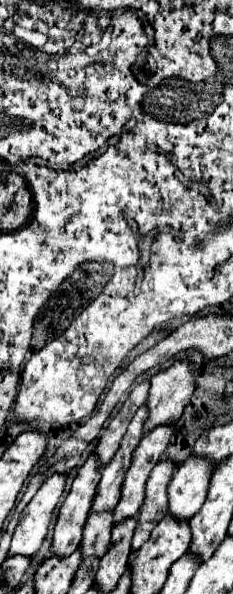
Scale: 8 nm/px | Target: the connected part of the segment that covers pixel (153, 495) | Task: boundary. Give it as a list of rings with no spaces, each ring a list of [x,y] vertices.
[[[165,457],[151,471],[149,481],[147,481],[147,491],[145,491],[145,503],[139,509],[139,523],[133,535],[133,551],[137,551],[137,547],[141,547],[145,539],[149,539],[153,527],[157,527],[157,523],[167,515],[169,511],[167,487],[177,467],[179,467],[177,461]]]

